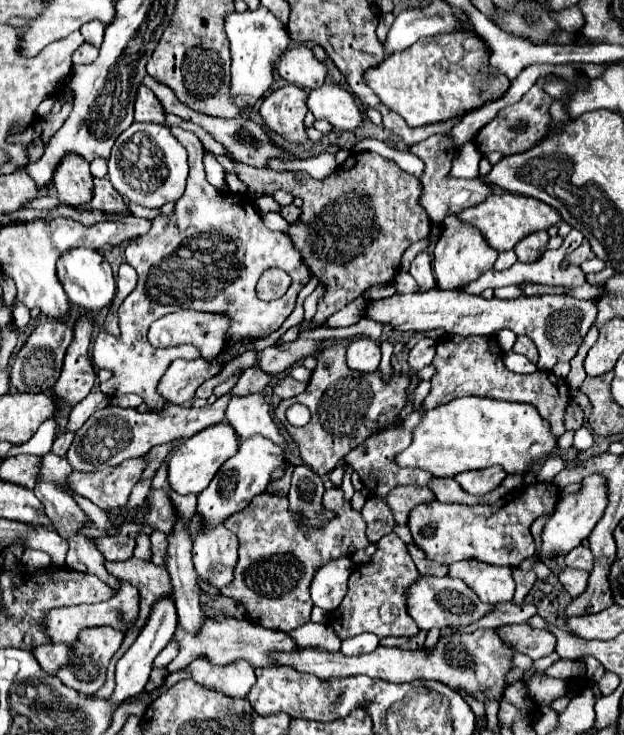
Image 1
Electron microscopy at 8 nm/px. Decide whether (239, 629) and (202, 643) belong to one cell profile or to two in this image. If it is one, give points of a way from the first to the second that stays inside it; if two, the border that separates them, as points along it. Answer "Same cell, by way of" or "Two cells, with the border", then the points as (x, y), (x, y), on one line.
Same cell, by way of (220, 644)

